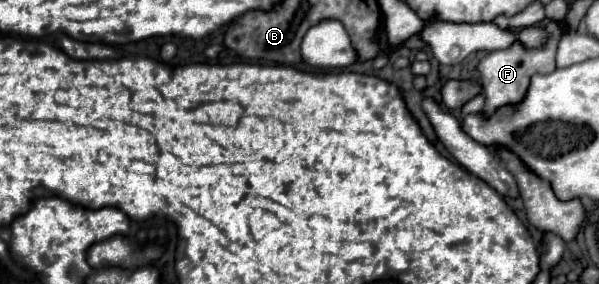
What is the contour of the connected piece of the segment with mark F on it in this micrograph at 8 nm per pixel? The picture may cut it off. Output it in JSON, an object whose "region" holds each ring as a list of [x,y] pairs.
{"region":[[[548,21],[546,23],[546,29],[552,37],[552,41],[548,41],[546,49],[524,49],[520,47],[518,43],[508,47],[508,49],[500,49],[500,51],[492,51],[488,53],[478,69],[480,69],[480,79],[482,79],[482,85],[484,85],[484,95],[486,95],[486,107],[484,107],[484,113],[492,113],[492,109],[498,109],[500,105],[508,105],[508,103],[516,103],[516,101],[522,101],[526,89],[528,89],[528,81],[532,75],[536,73],[552,73],[556,69],[556,63],[554,63],[554,55],[556,55],[556,47],[558,47],[558,41],[562,37],[562,29],[556,21]]]}

